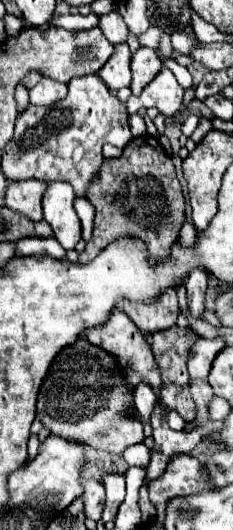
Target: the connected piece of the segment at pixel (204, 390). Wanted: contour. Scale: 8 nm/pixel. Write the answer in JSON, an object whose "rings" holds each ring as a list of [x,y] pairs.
{"rings":[[[191,380],[191,394],[193,394],[193,400],[197,402],[197,418],[193,420],[193,424],[201,426],[201,424],[209,422],[207,404],[213,398],[213,390],[207,380]]]}

